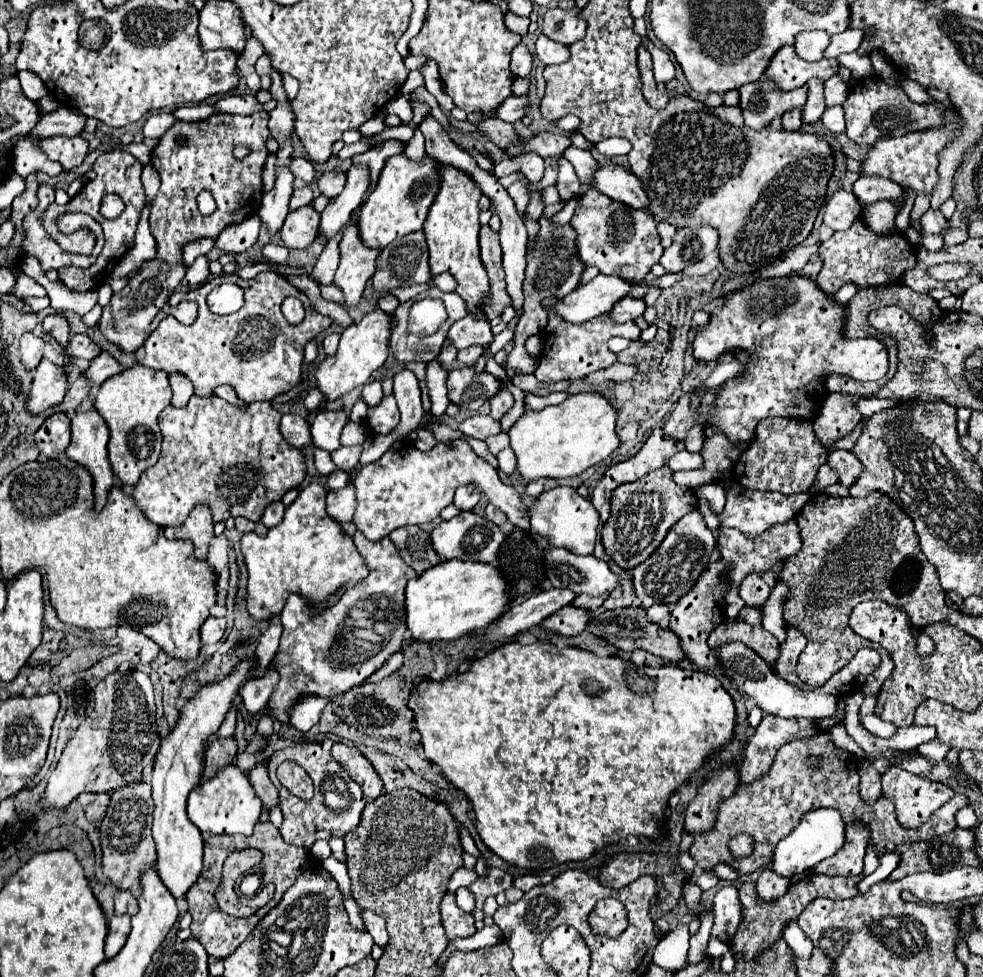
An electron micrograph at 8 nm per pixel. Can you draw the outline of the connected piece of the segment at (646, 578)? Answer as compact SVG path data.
M692 510L684 518L680 518L664 542L652 552L650 558L646 558L642 564L638 564L632 570L632 580L636 588L636 596L640 598L642 606L648 608L654 602L664 602L664 604L676 604L696 582L700 572L704 572L712 550L716 548L716 540L712 532L706 528L704 518L700 510Z

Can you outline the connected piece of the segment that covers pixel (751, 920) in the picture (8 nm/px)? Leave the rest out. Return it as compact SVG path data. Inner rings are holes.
M808 874L804 876L800 882L796 882L794 886L788 888L788 892L772 904L764 904L756 898L756 890L754 890L754 882L746 882L738 888L740 894L740 904L744 906L744 924L740 924L740 932L736 932L730 950L736 954L744 954L746 960L754 960L758 956L758 952L762 952L764 948L772 946L776 940L780 940L782 936L782 928L784 922L788 920L796 920L802 910L816 898L828 896L828 898L854 898L858 896L858 882L862 880L862 876L852 876L852 878L832 878L832 876L822 876L822 874Z

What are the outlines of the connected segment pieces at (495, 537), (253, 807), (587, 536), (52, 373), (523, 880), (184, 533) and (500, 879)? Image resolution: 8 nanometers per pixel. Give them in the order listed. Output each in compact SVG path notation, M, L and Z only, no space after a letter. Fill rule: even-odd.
M462 512L460 516L448 520L448 522L440 522L434 532L432 532L432 544L434 544L434 550L438 552L438 556L442 560L452 560L452 558L458 558L458 560L478 560L478 562L494 562L496 560L496 552L500 550L500 544L504 542L504 534L502 530L474 514L474 512Z
M226 766L216 772L214 778L196 786L188 796L188 818L200 832L210 834L244 834L251 836L254 824L258 824L262 812L262 802L254 794L248 776L238 770L238 766Z
M556 486L548 492L542 492L536 504L530 508L530 522L532 522L532 532L544 536L546 540L552 540L554 546L564 546L570 552L579 555L589 555L594 552L596 532L600 524L598 512L590 500L582 498L570 486Z
M42 358L38 368L34 370L34 382L32 382L30 398L28 398L28 410L34 414L40 414L46 408L60 404L66 390L68 390L68 384L66 384L64 366L58 366L54 362Z
M526 873L524 876L518 876L518 878L514 880L514 886L516 886L516 888L520 888L522 892L528 892L528 890L532 890L534 886L538 886L540 881L540 876L533 873Z
M196 506L188 520L184 520L184 524L180 528L172 526L164 530L166 538L188 538L194 542L196 548L196 556L200 560L206 560L208 556L208 542L214 536L214 522L212 522L212 514L208 512L208 508L204 506Z
M488 868L486 878L478 878L474 884L470 884L470 890L472 890L474 900L476 900L476 908L472 912L474 920L484 920L482 904L488 896L496 896L496 894L508 890L510 886L512 886L512 876L504 870L498 870L498 868Z

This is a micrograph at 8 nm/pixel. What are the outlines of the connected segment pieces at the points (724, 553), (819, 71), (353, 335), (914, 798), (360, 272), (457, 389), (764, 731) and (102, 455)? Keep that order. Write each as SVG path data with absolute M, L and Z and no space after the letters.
M792 518L788 524L774 524L772 528L768 528L768 532L762 532L754 540L748 540L748 536L744 536L742 532L736 532L736 528L720 528L720 536L718 536L720 558L724 562L732 564L732 570L728 570L730 590L726 592L726 604L728 604L726 616L728 619L735 620L740 610L745 606L738 595L740 580L750 572L766 572L768 568L772 568L774 562L782 562L784 558L796 554L800 550L800 546L802 546L802 540L800 540L800 528L796 524L796 518Z
M784 46L770 60L770 66L764 72L764 76L774 80L782 90L790 90L790 88L804 86L810 78L820 78L824 82L830 76L834 76L838 68L840 64L836 58L822 58L818 62L806 62L800 56L796 56L794 46Z
M372 310L368 312L360 324L350 324L344 328L340 334L340 346L336 356L328 356L324 362L318 364L316 368L316 382L318 390L326 396L326 400L340 398L342 394L366 384L366 380L372 376L374 370L378 370L386 358L388 358L388 340L392 334L392 320L394 312L382 312L382 310Z
M886 770L882 786L884 796L896 806L896 820L902 828L922 826L936 808L954 796L950 786L918 778L904 770Z
M346 224L340 240L340 264L334 276L334 284L342 288L346 298L346 308L356 306L362 298L368 278L376 272L376 258L380 248L368 248L356 232L356 224Z
M460 368L448 372L448 400L466 410L478 410L486 400L490 400L502 382L486 372L476 372L474 368Z
M764 716L744 750L744 760L740 766L740 782L746 784L754 782L764 772L768 772L772 758L776 756L780 746L818 732L820 728L816 728L814 722L808 718Z
M90 408L86 412L76 412L72 418L72 442L66 448L66 456L72 458L78 464L84 464L88 468L88 472L94 478L94 494L96 494L96 510L100 512L104 502L106 502L106 494L114 484L114 472L110 468L110 460L108 460L108 438L110 438L110 430L104 422L104 418L96 412L96 408Z

